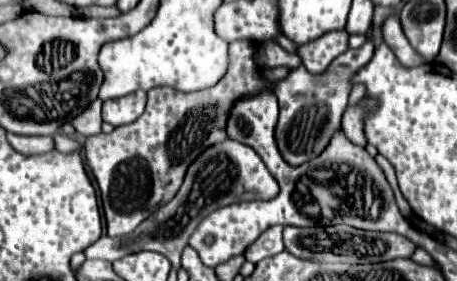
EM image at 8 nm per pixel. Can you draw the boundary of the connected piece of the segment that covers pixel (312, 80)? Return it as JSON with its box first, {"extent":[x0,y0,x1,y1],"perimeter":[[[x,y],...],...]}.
{"extent":[275,27,375,165],"perimeter":[[[369,27],[369,31],[365,33],[367,41],[359,49],[347,49],[337,59],[333,59],[333,63],[323,75],[311,75],[305,67],[299,67],[291,69],[291,73],[283,81],[277,81],[275,95],[281,109],[277,123],[279,151],[291,165],[301,165],[319,157],[329,145],[331,137],[337,133],[337,129],[341,129],[341,115],[347,107],[347,97],[351,91],[349,79],[373,57],[375,47],[371,41],[371,33],[373,29]]]}

